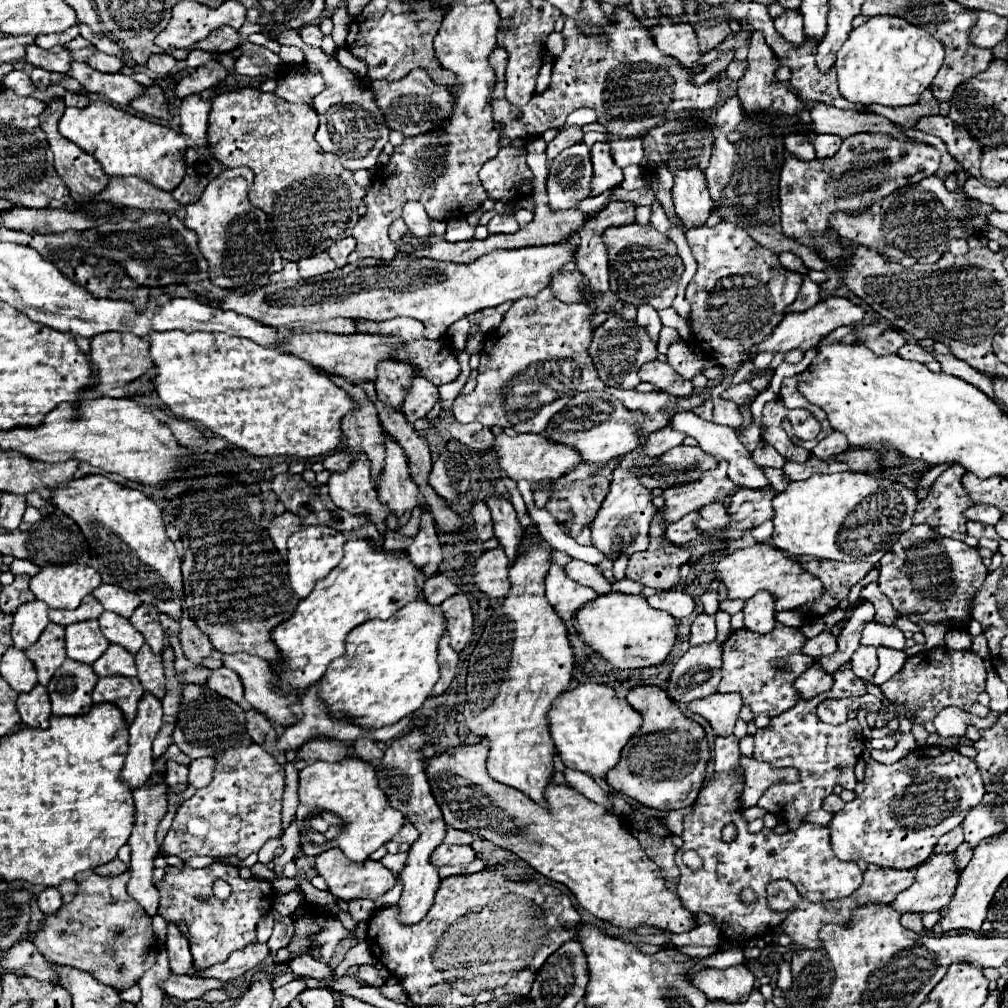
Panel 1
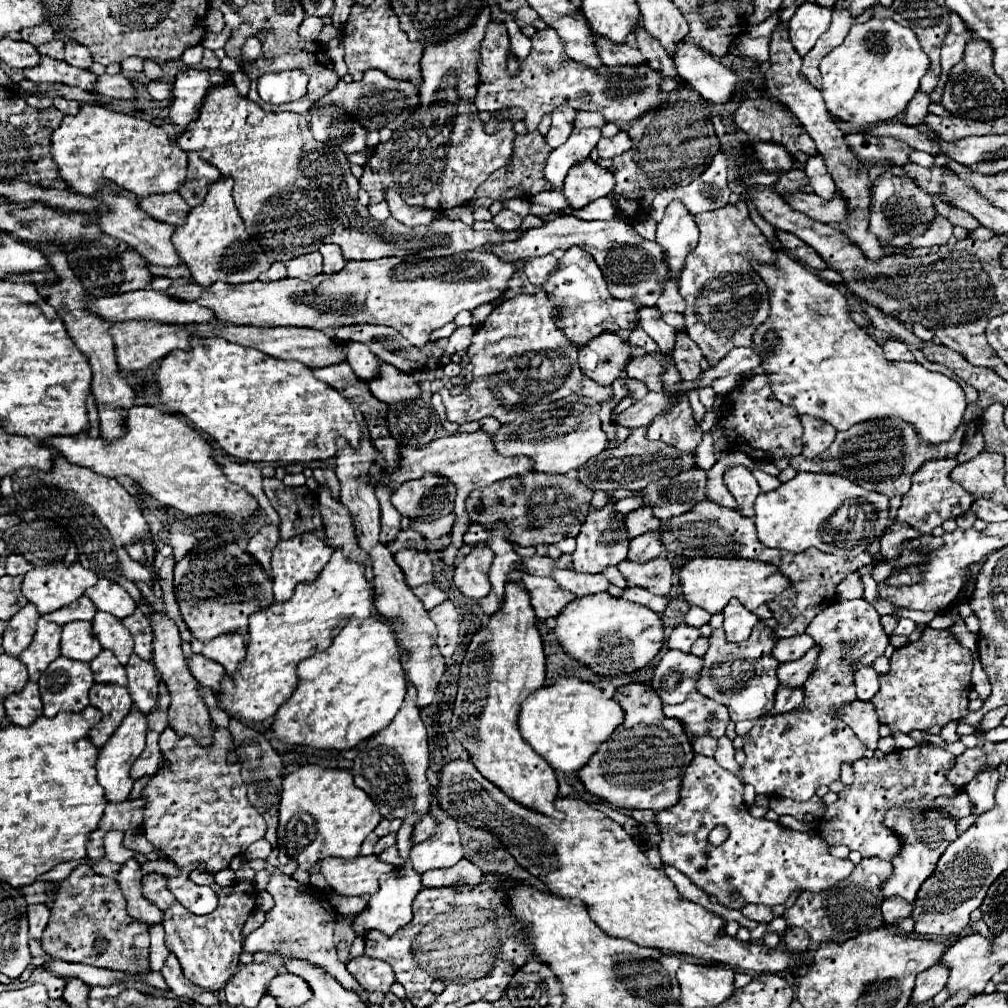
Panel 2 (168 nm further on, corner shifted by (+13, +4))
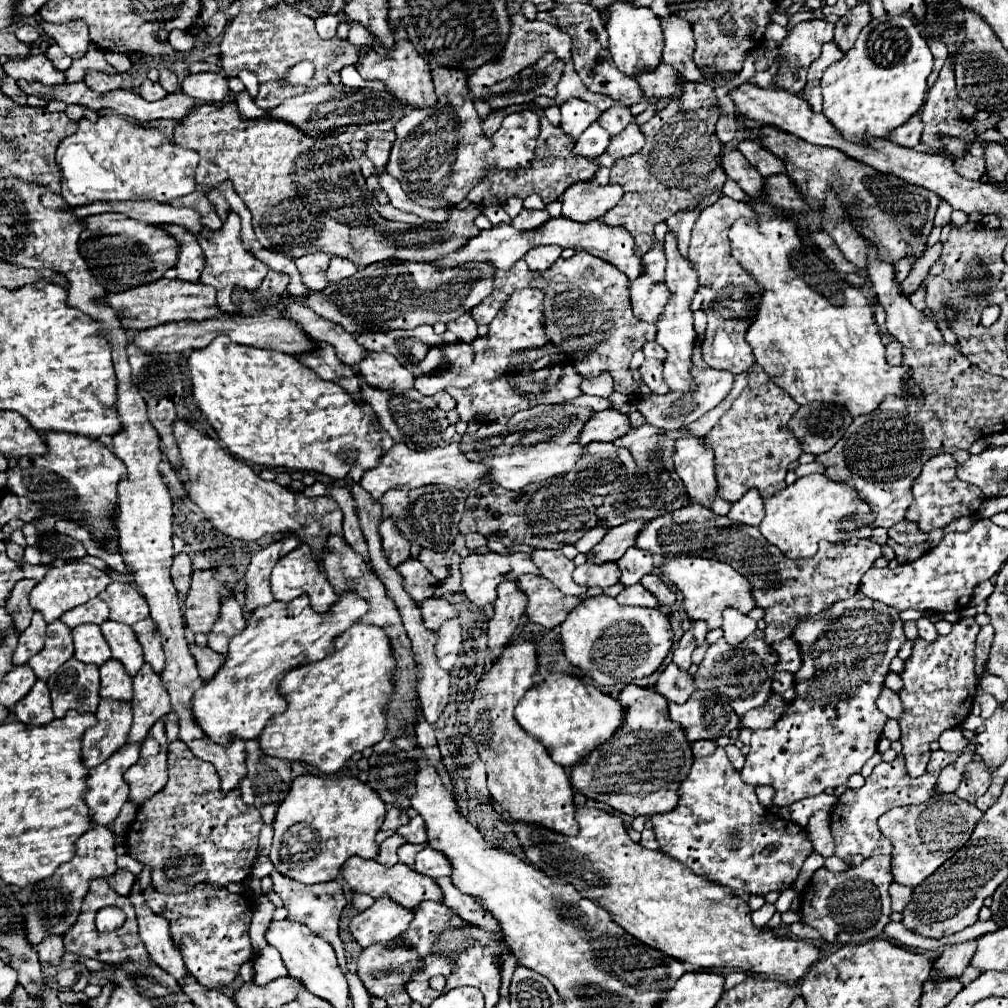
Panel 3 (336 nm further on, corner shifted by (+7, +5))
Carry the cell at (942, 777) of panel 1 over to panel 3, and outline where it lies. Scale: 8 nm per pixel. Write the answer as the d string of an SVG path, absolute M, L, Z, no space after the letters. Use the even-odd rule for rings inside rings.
M941 749L931 753L931 759L927 763L927 771L921 777L909 777L905 769L905 759L903 755L897 755L895 761L891 763L879 763L873 773L865 779L865 785L859 789L847 789L839 799L837 805L831 811L831 833L835 839L835 855L839 859L847 855L857 855L861 853L863 857L873 857L873 855L891 855L893 845L891 841L879 831L877 819L899 805L917 805L923 803L925 799L931 799L937 795L937 779L943 767L953 763L959 757L959 753L945 753Z

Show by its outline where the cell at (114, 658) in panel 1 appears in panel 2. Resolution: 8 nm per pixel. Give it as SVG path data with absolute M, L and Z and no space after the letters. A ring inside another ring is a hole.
M103 650L89 664L91 664L91 670L95 674L95 682L99 682L99 684L119 684L119 686L127 686L125 668L119 664L119 660L115 658L113 652Z

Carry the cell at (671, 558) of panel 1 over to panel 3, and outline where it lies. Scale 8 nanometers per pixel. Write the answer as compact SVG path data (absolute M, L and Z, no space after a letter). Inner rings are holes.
M655 573L643 575L643 577L641 577L641 585L643 585L645 589L649 589L649 591L659 599L661 605L671 607L671 605L675 603L675 593L673 593L673 589L671 589L659 575L655 575Z

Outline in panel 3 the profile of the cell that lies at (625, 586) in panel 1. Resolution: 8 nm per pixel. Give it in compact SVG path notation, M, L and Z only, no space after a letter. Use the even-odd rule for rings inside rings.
M535 549L533 555L535 565L541 569L541 575L545 579L549 579L551 583L557 585L557 589L561 589L565 595L585 595L587 587L577 585L571 579L573 573L573 561L567 559L559 549L555 551L545 551L545 549Z

